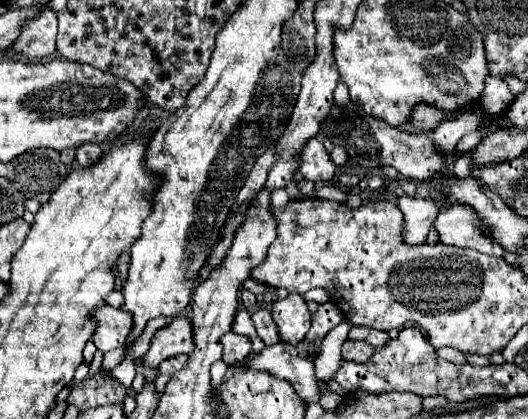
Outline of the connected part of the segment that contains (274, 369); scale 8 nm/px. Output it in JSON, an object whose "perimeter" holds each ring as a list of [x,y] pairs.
{"perimeter":[[[276,343],[258,351],[250,361],[244,365],[246,369],[268,371],[278,379],[286,379],[292,383],[300,399],[304,403],[318,403],[318,381],[314,377],[314,363],[298,357],[296,347],[288,343]]]}

